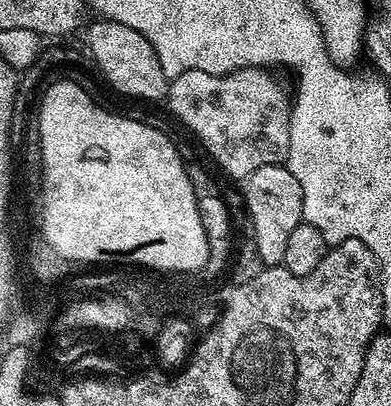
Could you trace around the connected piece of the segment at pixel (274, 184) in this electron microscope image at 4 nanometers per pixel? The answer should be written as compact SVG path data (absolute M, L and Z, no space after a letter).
M265 166L256 168L252 176L244 179L246 186L246 210L250 213L250 226L254 229L253 249L256 251L257 261L263 267L277 266L284 256L284 247L288 244L288 236L301 222L302 193L300 180L292 176L289 166Z

